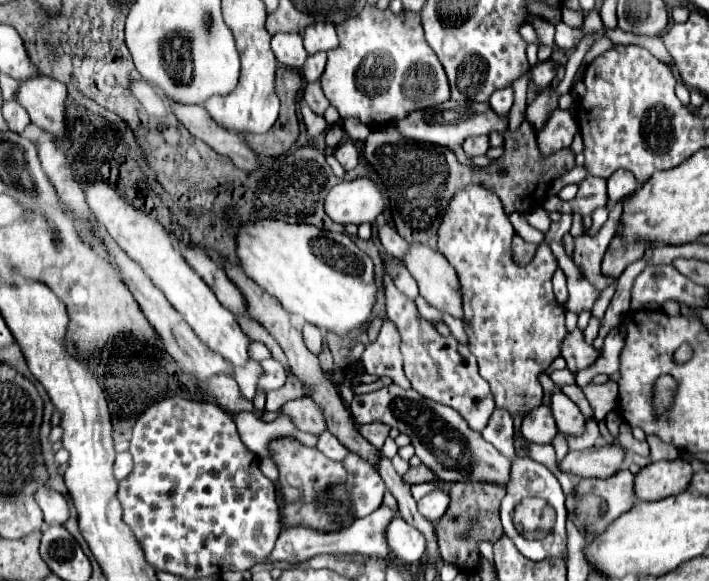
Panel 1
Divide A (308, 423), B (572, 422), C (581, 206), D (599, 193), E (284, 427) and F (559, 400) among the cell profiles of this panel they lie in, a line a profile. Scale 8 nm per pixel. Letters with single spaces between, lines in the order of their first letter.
A
B F
C D
E

